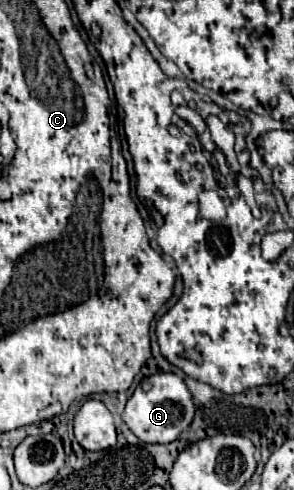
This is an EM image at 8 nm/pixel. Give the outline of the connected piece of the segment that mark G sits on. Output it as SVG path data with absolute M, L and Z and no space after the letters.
M155 373L143 379L135 393L129 397L121 419L145 443L171 443L183 429L191 425L193 415L195 405L183 379L179 379L175 373Z

